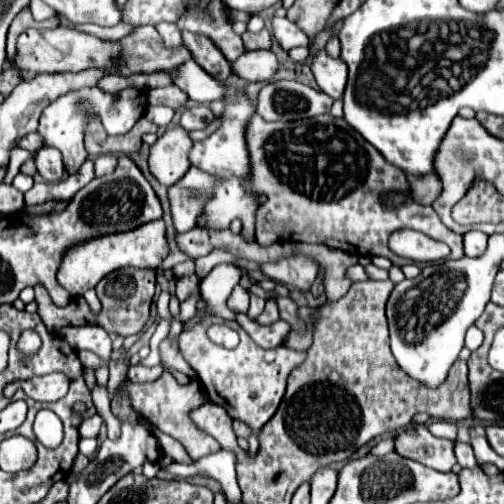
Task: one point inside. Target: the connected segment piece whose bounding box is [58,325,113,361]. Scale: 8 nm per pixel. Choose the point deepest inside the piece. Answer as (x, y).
(89, 337)

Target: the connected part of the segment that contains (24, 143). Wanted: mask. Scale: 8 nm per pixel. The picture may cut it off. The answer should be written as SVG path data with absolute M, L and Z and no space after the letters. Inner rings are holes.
M30 133L28 137L24 137L22 141L18 141L18 147L28 149L28 151L38 151L42 147L42 139L38 137L38 133Z

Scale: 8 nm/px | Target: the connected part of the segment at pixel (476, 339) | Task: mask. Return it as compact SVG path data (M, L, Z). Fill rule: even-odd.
M470 327L468 333L466 333L466 347L468 347L470 351L476 351L476 349L482 345L482 341L484 341L482 331L480 331L478 327Z

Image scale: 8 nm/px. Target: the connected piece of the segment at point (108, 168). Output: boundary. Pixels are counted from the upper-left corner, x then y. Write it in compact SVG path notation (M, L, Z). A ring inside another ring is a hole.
M98 155L94 163L96 163L96 177L102 177L102 175L108 175L116 169L118 157L116 155Z

